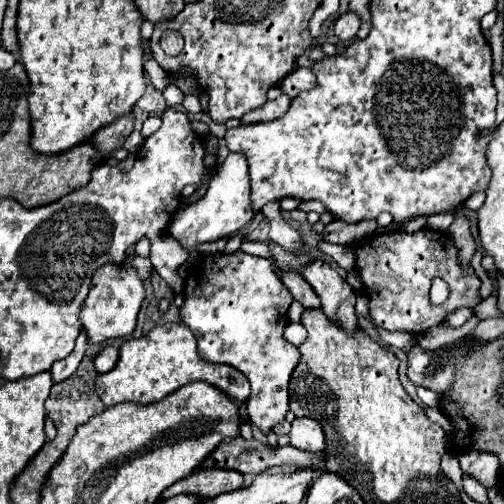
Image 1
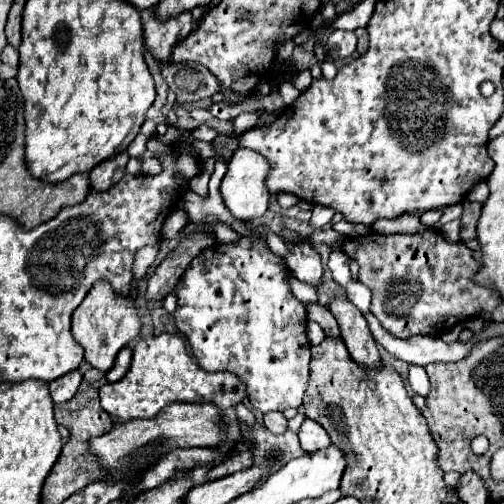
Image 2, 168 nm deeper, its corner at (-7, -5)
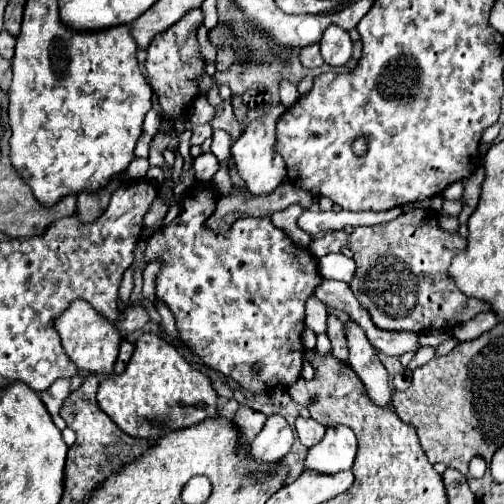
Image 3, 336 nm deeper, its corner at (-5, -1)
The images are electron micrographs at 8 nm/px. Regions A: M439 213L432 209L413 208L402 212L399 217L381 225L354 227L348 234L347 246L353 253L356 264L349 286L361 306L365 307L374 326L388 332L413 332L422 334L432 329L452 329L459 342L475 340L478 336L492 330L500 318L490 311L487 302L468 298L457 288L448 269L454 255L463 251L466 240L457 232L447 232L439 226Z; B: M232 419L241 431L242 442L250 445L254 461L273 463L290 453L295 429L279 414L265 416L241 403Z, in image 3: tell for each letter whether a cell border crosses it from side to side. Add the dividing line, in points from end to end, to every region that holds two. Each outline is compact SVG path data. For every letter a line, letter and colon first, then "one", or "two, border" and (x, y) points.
A: two, border (489, 311), (482, 311), (475, 317), (457, 323), (451, 328)
B: two, border (268, 417), (259, 431), (250, 444)

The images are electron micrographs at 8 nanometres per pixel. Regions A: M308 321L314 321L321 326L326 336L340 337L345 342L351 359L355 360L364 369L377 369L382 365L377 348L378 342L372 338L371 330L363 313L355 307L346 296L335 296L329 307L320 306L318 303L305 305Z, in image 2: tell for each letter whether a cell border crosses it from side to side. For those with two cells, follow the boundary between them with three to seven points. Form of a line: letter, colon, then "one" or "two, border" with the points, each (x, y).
A: two, border (329, 307), (328, 309), (339, 328), (340, 336)

